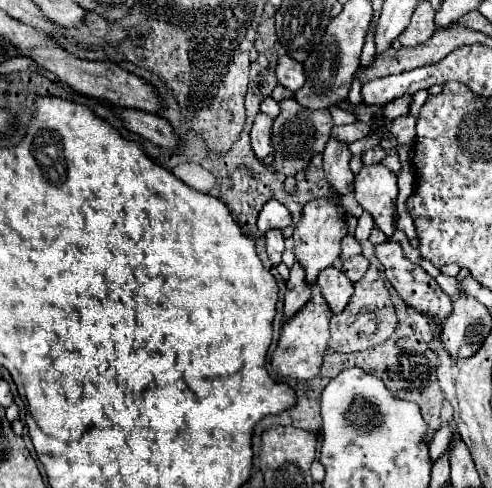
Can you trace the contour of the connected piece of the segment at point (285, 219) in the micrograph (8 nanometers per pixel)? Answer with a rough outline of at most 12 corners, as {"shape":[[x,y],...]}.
{"shape":[[271,199],[259,211],[257,227],[269,229],[291,225],[289,209]]}

